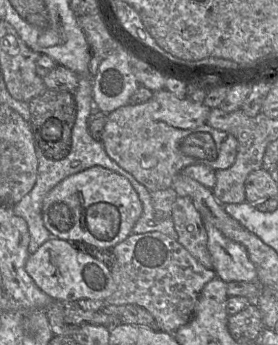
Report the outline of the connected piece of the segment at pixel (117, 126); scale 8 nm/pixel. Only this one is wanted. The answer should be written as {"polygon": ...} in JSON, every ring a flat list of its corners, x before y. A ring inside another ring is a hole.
{"polygon":[[153,99,119,107,107,115,102,136,108,156,150,192,171,187,174,176,186,166,203,164,214,170,222,170,234,163,238,142,232,134,206,123,190,129,172,127,154,119,154,112,158,108,158,102]]}

